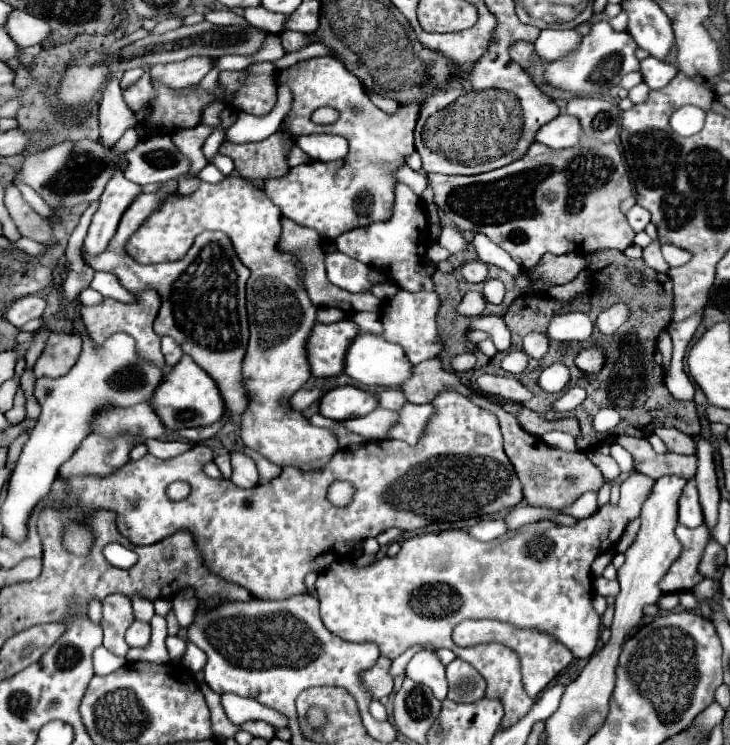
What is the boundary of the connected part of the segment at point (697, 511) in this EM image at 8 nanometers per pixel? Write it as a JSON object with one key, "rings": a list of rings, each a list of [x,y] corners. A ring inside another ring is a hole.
{"rings":[[[689,479],[679,499],[679,523],[687,527],[699,527],[703,523],[703,511],[699,505],[699,495],[693,479]]]}

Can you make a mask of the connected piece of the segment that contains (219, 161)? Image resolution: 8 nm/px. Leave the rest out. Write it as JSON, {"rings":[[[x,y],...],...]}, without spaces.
{"rings":[[[215,155],[215,159],[213,159],[213,165],[223,173],[223,175],[231,175],[233,171],[235,171],[235,165],[233,165],[233,161],[229,159],[229,157],[225,157],[225,155]]]}

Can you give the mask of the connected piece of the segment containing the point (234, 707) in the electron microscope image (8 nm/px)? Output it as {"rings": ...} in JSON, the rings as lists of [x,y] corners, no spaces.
{"rings":[[[223,693],[221,695],[221,707],[223,707],[225,715],[229,717],[229,721],[233,725],[241,725],[241,723],[251,721],[251,719],[267,721],[273,727],[285,727],[287,725],[285,717],[281,713],[277,715],[275,711],[269,711],[261,703],[245,699],[245,697],[239,697],[239,695],[233,695],[233,693]]]}

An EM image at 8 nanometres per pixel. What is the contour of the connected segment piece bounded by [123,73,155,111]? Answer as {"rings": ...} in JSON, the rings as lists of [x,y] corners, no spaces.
{"rings":[[[145,73],[137,83],[133,83],[125,93],[123,93],[123,99],[125,103],[129,105],[131,111],[141,111],[145,109],[149,103],[151,103],[151,97],[153,97],[153,87],[149,83],[149,75]]]}

